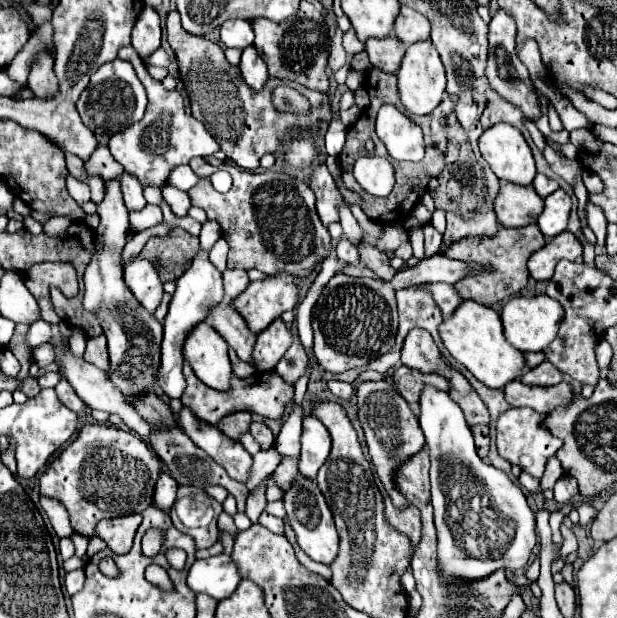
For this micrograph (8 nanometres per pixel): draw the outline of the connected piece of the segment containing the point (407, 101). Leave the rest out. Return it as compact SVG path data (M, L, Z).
M430 40L408 46L402 66L398 70L398 88L400 88L402 104L412 114L430 114L442 102L442 96L446 90L446 76L444 76L442 60Z

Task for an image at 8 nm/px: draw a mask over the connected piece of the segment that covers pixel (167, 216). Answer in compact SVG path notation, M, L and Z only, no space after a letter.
M162 202L162 204L160 204L160 208L163 213L163 219L173 227L184 228L186 232L190 232L190 234L194 234L194 236L198 236L198 234L200 234L200 228L202 228L202 224L200 224L200 222L192 220L190 216L186 216L186 218L178 218L174 216L166 202Z

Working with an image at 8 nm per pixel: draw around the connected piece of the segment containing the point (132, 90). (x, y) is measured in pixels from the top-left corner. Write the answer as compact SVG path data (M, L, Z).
M118 58L102 64L94 72L88 88L82 92L78 100L80 118L96 136L112 136L116 132L126 130L130 124L142 120L144 110L146 110L146 90L138 80L132 64Z

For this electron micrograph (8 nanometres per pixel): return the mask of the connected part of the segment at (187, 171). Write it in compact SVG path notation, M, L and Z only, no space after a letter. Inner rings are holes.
M188 164L176 166L176 168L170 172L168 180L166 180L168 186L174 186L174 188L178 188L178 190L190 190L196 182L198 182L198 176L192 172L192 168L190 168Z

